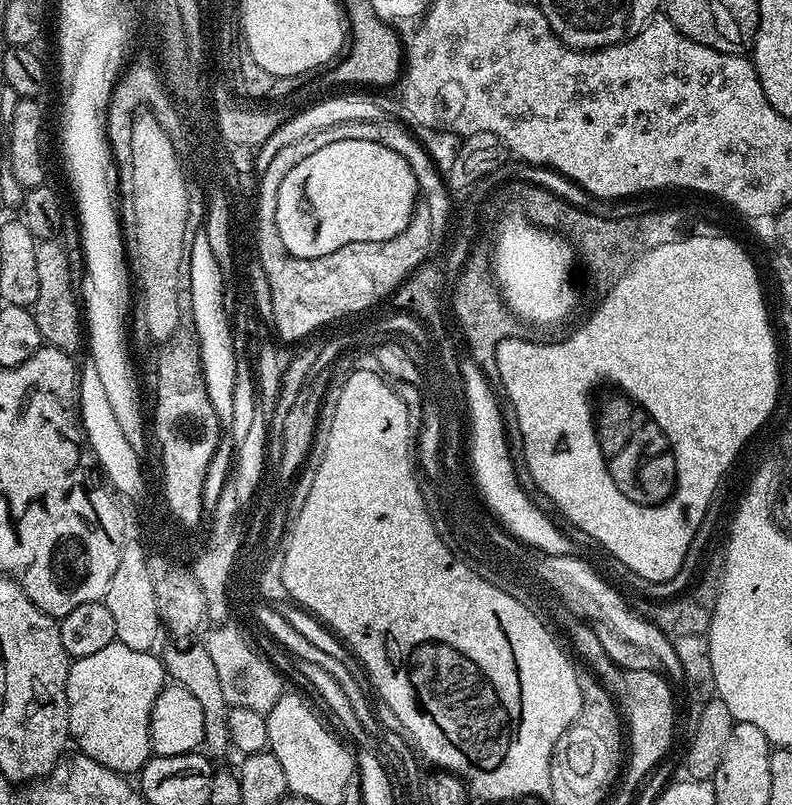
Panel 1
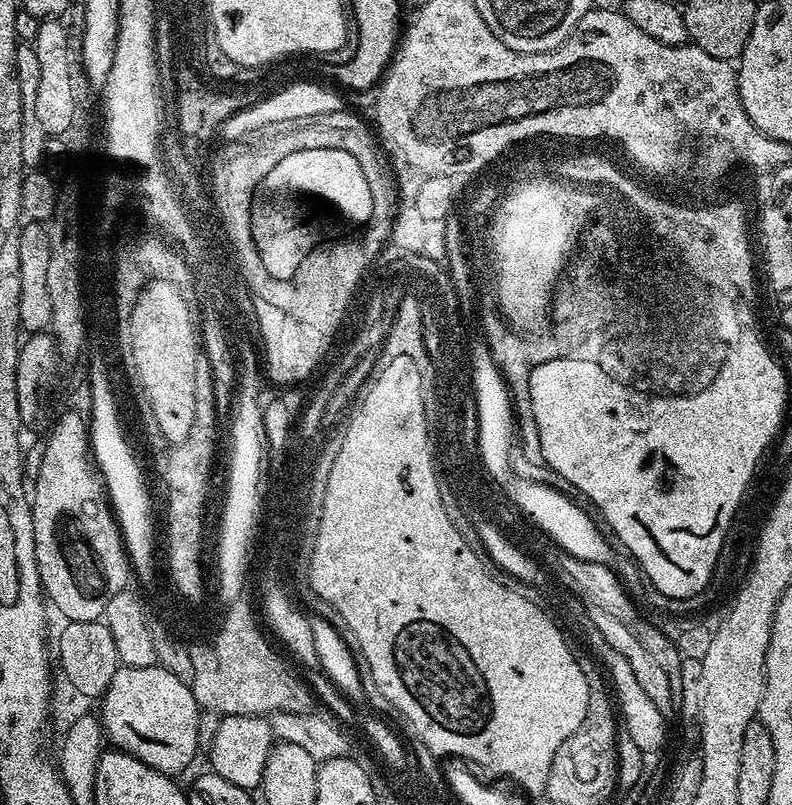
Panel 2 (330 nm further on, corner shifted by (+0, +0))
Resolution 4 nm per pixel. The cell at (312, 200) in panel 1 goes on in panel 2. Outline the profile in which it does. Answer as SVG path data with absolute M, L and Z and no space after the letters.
M344 148L298 150L264 176L254 204L252 225L255 242L260 246L260 252L264 252L264 261L268 263L268 268L272 268L272 272L277 272L280 276L292 272L296 260L300 260L300 252L304 252L304 248L312 244L312 236L316 236L317 228L312 220L314 198L323 198L326 202L336 204L336 208L340 208L344 216L353 216L356 220L368 216L368 184L364 184L364 176L360 176L364 167L361 157Z

